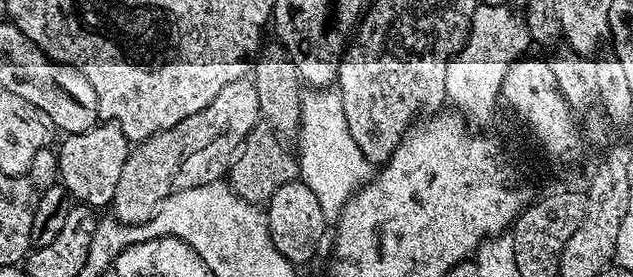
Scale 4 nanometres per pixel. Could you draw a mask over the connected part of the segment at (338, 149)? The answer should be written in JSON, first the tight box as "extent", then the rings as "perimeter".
{"extent":[297,89,373,217],"perimeter":[[[311,89],[304,94],[301,105],[301,121],[297,136],[297,158],[299,160],[299,179],[309,189],[313,189],[318,204],[328,217],[337,217],[351,196],[372,178],[373,164],[367,160],[365,153],[357,149],[357,141],[353,141],[353,133],[349,133],[349,121],[345,121],[345,105],[341,105],[341,97],[335,89]]]}

